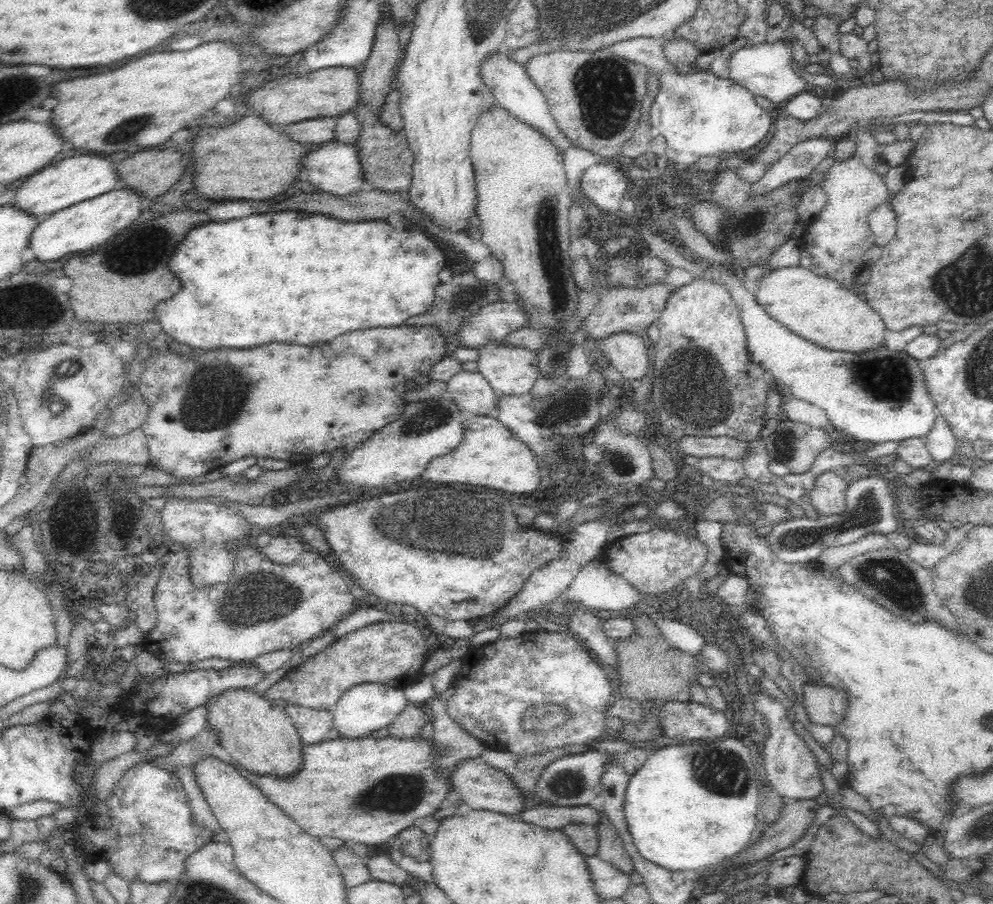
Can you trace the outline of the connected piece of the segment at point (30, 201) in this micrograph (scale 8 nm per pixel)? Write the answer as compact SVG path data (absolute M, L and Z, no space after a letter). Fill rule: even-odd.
M96 154L58 160L32 174L14 190L15 197L11 205L30 213L40 222L58 210L91 200L100 194L119 188L120 182L118 182L116 169L117 166L114 166L114 162L107 156L96 156Z

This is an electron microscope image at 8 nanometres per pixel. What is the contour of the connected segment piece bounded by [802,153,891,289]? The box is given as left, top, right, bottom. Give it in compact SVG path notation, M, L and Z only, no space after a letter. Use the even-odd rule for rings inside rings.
M856 153L848 160L838 160L828 170L822 185L828 201L820 213L807 222L802 242L804 248L810 252L813 265L824 269L827 278L851 289L854 278L868 264L864 256L866 250L875 245L868 216L872 210L883 206L891 195L883 177L866 167L860 154Z

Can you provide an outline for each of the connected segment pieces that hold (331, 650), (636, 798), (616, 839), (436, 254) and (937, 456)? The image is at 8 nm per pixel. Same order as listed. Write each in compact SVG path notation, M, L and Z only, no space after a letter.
M376 622L369 626L364 626L360 630L350 632L343 638L330 644L319 654L300 662L292 672L284 675L279 682L268 688L262 696L276 702L285 701L293 705L300 705L314 710L330 710L336 701L344 695L352 686L366 682L376 682L394 687L404 688L412 682L414 678L420 677L424 671L424 664L429 658L430 644L427 640L427 631L418 629L412 624L402 622Z
M723 737L710 740L708 744L700 744L700 742L682 744L681 742L680 744L670 744L670 746L660 748L660 750L658 750L658 748L653 750L644 764L630 776L624 797L624 816L626 824L628 825L628 830L632 835L640 856L666 870L690 870L696 875L698 871L704 869L709 871L709 869L713 869L713 867L720 864L720 862L724 862L726 858L738 854L740 850L744 850L744 848L750 845L752 832L754 832L756 822L758 822L756 812L758 812L758 804L760 804L761 777L762 772L759 761L756 758L755 750L752 745L748 743L748 740Z
M605 814L604 820L597 824L596 829L599 838L597 857L609 862L618 870L631 875L634 872L633 860L626 852L618 831L612 826Z
M272 212L272 214L260 214L260 216L248 216L240 220L228 220L228 222L210 222L202 224L188 232L188 236L178 244L174 256L168 262L168 269L176 274L182 286L178 294L173 294L170 300L159 302L154 311L156 320L164 328L166 334L176 338L182 344L188 344L192 348L202 350L218 350L218 348L254 348L260 344L270 342L290 342L290 344L324 344L332 342L336 336L352 332L352 330L364 330L364 328L390 328L404 324L406 318L422 314L431 307L435 299L436 286L440 284L438 274L444 268L446 260L439 245L434 244L429 236L417 226L408 224L402 230L394 230L389 220L372 220L372 222L340 222L336 218L328 218L322 214L308 214L308 212Z
M940 415L937 416L930 432L923 439L931 458L938 462L952 460L958 455L956 437L944 421L944 417Z

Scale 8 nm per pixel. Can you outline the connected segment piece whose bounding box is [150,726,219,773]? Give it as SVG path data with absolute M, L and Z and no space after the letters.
M211 728L200 730L192 740L175 746L168 756L156 756L151 762L156 767L175 773L176 767L190 767L201 759L212 755L212 749L219 744L217 732Z

